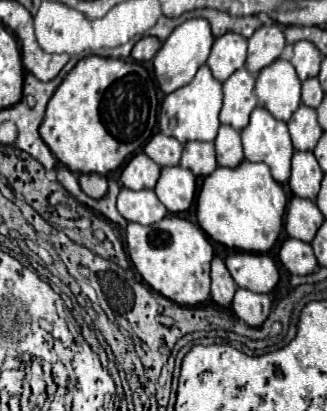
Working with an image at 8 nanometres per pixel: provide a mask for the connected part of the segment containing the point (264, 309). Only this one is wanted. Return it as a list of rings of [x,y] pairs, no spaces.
[[[238,288],[232,300],[232,312],[248,326],[260,328],[270,314],[270,300],[266,294],[256,294],[256,292]]]

